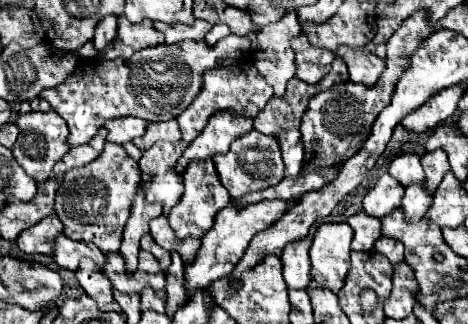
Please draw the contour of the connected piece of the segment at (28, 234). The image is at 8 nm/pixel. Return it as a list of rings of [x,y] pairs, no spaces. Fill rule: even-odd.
[[[50,215],[46,219],[42,219],[40,223],[36,223],[34,227],[24,229],[18,237],[16,237],[16,245],[22,253],[42,253],[42,255],[52,255],[52,239],[56,239],[56,235],[62,233],[60,221],[56,219],[56,215]]]

